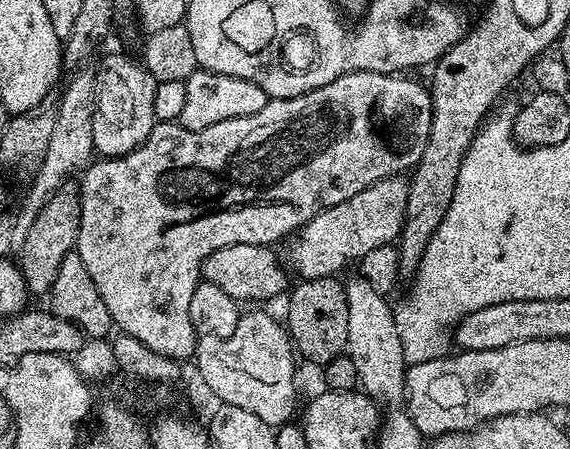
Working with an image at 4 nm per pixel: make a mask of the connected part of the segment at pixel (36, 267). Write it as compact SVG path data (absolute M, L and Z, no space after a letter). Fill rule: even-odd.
M66 183L42 207L33 225L22 236L21 259L19 266L26 281L28 292L32 295L46 296L56 279L57 269L65 255L74 250L80 231L80 199L78 188Z

